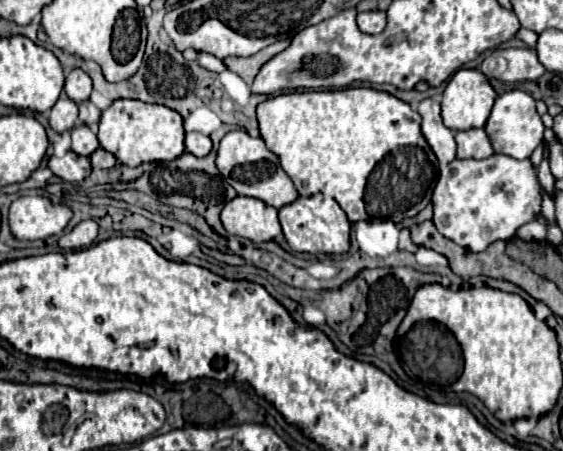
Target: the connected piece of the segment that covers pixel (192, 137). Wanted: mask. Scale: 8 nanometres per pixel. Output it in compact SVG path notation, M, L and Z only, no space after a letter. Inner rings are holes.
M187 133L185 135L185 147L189 153L197 157L205 157L211 151L211 139L201 133Z

